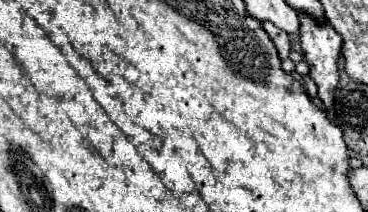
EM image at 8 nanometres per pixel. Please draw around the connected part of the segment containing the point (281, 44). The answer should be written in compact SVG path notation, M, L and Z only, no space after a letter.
M262 21L262 27L268 31L270 39L274 41L274 45L280 53L280 59L288 59L288 55L290 55L290 37L288 37L288 33L282 33L282 29L278 29L276 25L270 25L270 21Z

